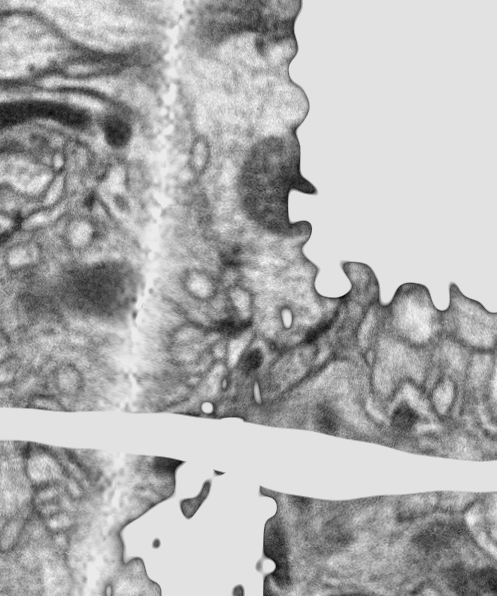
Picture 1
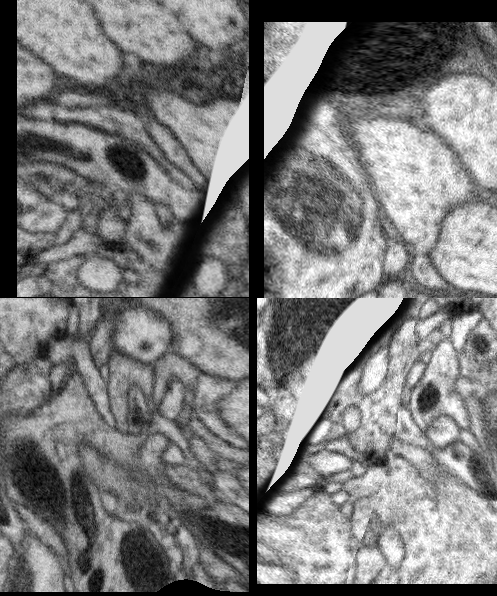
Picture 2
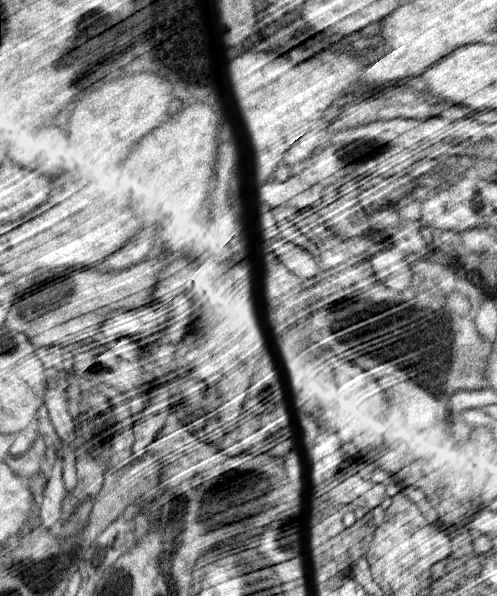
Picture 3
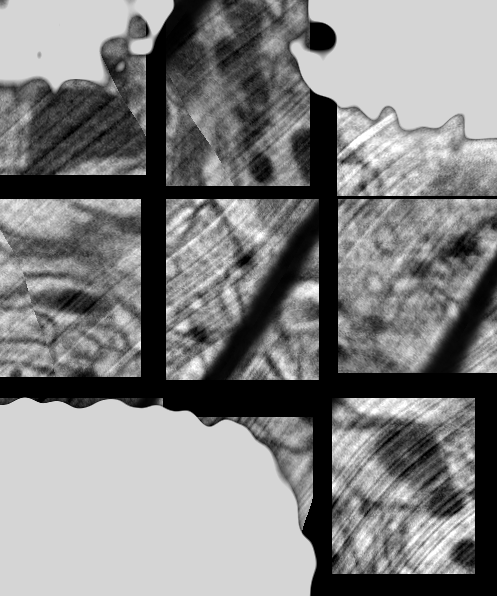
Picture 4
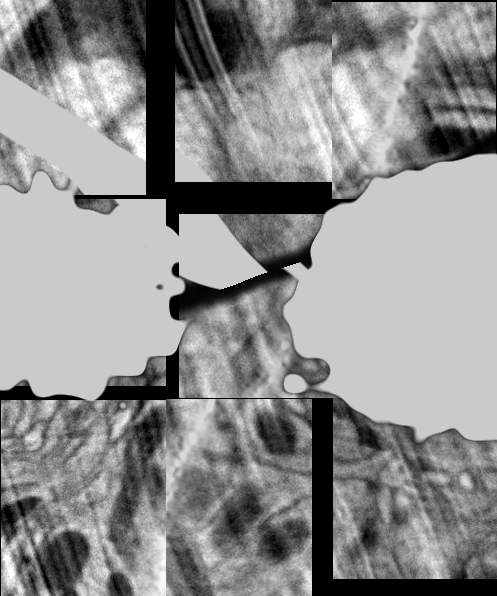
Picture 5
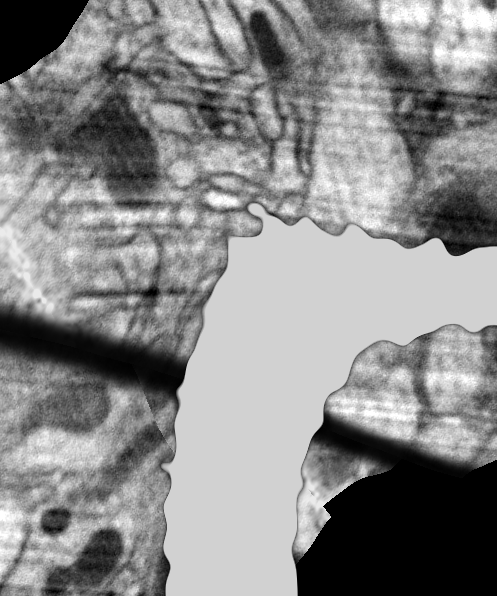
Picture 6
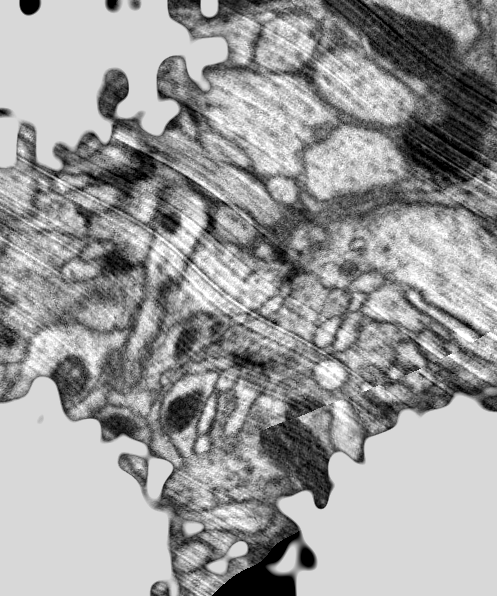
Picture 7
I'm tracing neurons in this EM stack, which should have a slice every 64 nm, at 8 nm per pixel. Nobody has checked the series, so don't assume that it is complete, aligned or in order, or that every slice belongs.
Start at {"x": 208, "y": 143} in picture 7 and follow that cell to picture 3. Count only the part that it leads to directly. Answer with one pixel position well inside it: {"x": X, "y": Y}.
{"x": 139, "y": 244}

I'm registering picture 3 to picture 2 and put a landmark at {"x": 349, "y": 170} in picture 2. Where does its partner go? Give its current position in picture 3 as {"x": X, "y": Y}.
{"x": 222, "y": 164}

